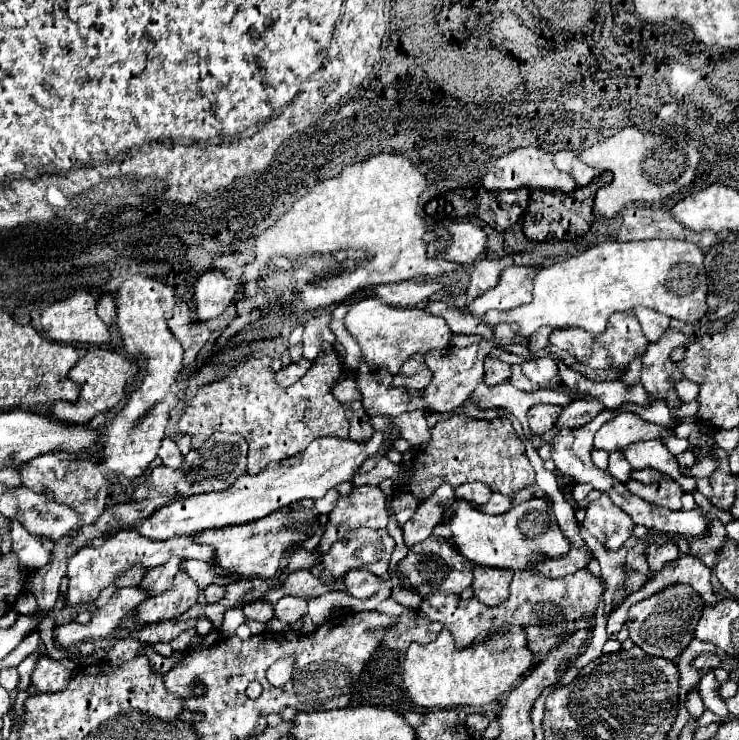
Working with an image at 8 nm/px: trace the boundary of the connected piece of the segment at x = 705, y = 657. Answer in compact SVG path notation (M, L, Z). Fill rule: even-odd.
M706 652L702 656L698 656L698 660L694 660L694 664L700 668L700 670L716 670L720 668L720 656L718 654L712 654L712 652Z

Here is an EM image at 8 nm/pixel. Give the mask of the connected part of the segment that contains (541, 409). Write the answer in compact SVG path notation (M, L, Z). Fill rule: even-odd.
M538 404L528 410L528 426L532 434L546 434L548 430L554 428L558 416L562 412L562 406L548 406L548 404Z

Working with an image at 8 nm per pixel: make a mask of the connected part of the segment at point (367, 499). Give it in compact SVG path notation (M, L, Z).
M352 486L352 492L340 496L330 510L330 522L324 528L322 540L316 546L324 556L330 546L346 534L346 530L358 528L384 528L386 526L386 496L378 486Z

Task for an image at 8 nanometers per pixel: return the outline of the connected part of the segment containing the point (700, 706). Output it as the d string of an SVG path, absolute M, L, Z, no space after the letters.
M692 688L692 690L688 692L688 696L686 696L686 708L688 708L690 714L694 714L696 720L698 720L698 718L702 716L702 712L706 710L706 708L704 708L704 702L702 702L702 698L700 698L698 688Z

